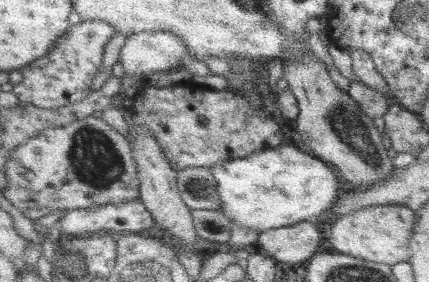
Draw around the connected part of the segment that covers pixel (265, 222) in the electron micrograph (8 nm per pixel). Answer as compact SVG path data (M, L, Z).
M280 146L276 150L266 150L247 158L238 158L212 168L212 172L223 196L223 207L220 211L224 213L225 218L232 222L233 227L250 228L260 234L268 230L293 226L298 222L324 214L334 206L334 202L338 200L342 191L340 185L344 184L342 179L338 179L338 174L330 168L328 162L315 155L310 156L298 146Z

